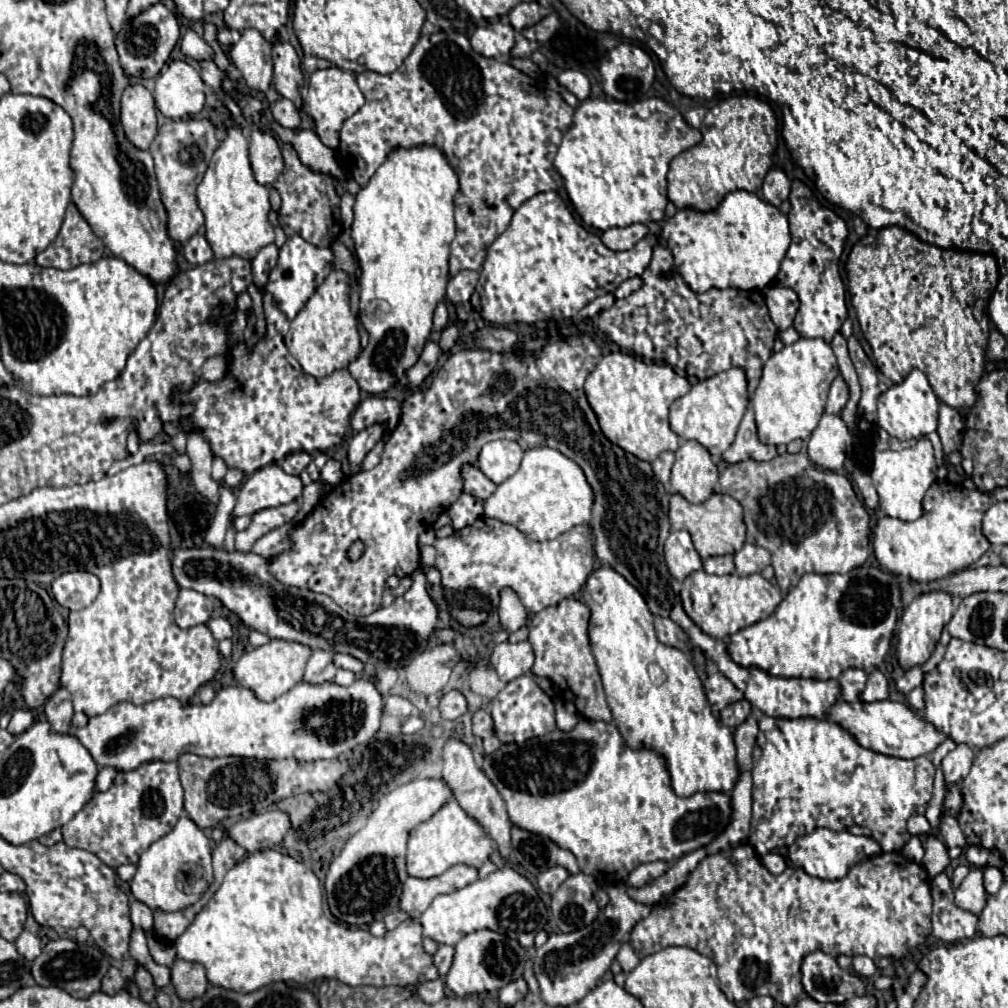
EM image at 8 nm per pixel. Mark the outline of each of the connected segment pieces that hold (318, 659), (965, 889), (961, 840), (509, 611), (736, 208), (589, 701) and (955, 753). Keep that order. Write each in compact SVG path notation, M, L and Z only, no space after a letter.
M312 651L302 681L310 681L312 685L322 685L322 681L332 681L336 675L336 665L332 661L332 653L328 651Z
M972 867L970 869L968 877L956 889L954 903L960 909L970 911L974 915L980 915L982 913L982 909L986 905L986 889L982 885L982 869L978 869L978 867Z
M944 813L940 819L940 835L946 841L946 847L964 847L966 845L966 837L964 837L958 821L954 817L950 817L948 813Z
M502 589L498 615L506 631L518 631L522 625L528 623L528 613L512 589Z
M748 191L728 193L712 211L678 209L666 219L660 237L672 251L674 269L694 293L716 289L764 289L768 287L790 247L790 227L778 207Z
M574 597L564 599L558 605L546 607L540 613L532 615L532 621L528 623L530 629L528 641L536 651L536 663L532 667L532 673L536 677L550 679L558 687L560 695L576 705L582 717L594 721L610 721L612 713L606 705L600 673L590 653L588 619L590 619L588 607Z
M956 745L944 759L942 759L942 771L946 777L946 783L958 783L962 781L970 767L972 767L974 751L968 745Z

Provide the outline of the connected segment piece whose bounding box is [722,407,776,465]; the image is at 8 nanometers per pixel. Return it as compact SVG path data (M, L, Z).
M748 407L734 443L728 447L728 451L722 455L726 463L740 463L746 459L754 459L754 461L772 461L776 457L776 447L774 445L764 445L758 439L756 433L756 423L754 423L754 411L752 407Z

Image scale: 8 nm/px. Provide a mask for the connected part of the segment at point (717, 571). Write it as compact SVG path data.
M720 555L720 557L708 557L704 561L704 571L712 575L728 575L734 573L734 557L732 555Z

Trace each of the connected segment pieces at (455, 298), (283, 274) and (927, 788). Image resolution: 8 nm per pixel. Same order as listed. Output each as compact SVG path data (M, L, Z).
M460 271L458 275L450 277L446 297L452 303L466 303L474 293L476 283L478 283L478 271Z
M292 235L280 249L280 257L276 267L270 271L270 279L266 283L266 291L274 297L278 309L286 315L288 321L296 317L296 313L304 307L304 303L312 297L318 285L326 279L326 275L332 271L334 255L330 249L320 249L308 241L304 241L300 235Z
M762 715L760 733L754 753L754 769L752 769L752 827L748 841L754 845L758 855L766 855L772 849L790 847L796 837L804 833L812 833L818 827L826 827L832 831L844 831L852 825L868 827L872 837L888 851L900 851L908 841L906 821L912 815L924 815L928 803L932 799L932 783L934 783L934 765L922 755L916 759L900 759L882 755L870 749L864 749L856 743L856 739L842 729L838 723L828 719L804 717L804 719L780 719Z

